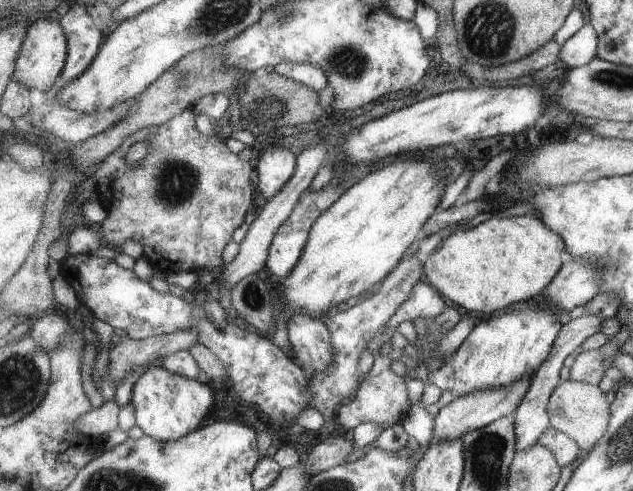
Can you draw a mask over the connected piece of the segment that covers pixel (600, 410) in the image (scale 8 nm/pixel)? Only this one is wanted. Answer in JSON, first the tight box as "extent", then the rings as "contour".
{"extent":[550,381,611,452],"contour":[[[563,381],[553,391],[550,407],[552,427],[568,434],[577,442],[581,450],[591,452],[591,450],[595,450],[595,446],[601,442],[609,430],[611,405],[606,393],[599,386],[577,381]]]}

